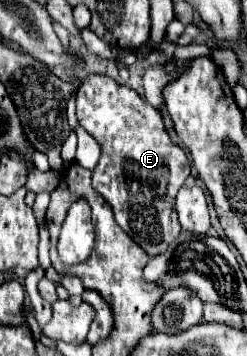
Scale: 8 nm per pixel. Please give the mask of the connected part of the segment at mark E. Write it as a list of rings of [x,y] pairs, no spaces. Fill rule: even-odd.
[[[91,74],[83,80],[77,92],[77,120],[101,146],[101,158],[93,172],[93,188],[113,206],[119,226],[147,252],[147,256],[159,256],[179,236],[181,226],[173,204],[179,188],[189,176],[187,154],[181,146],[171,142],[157,108],[149,106],[135,90],[117,84],[105,74]]]

